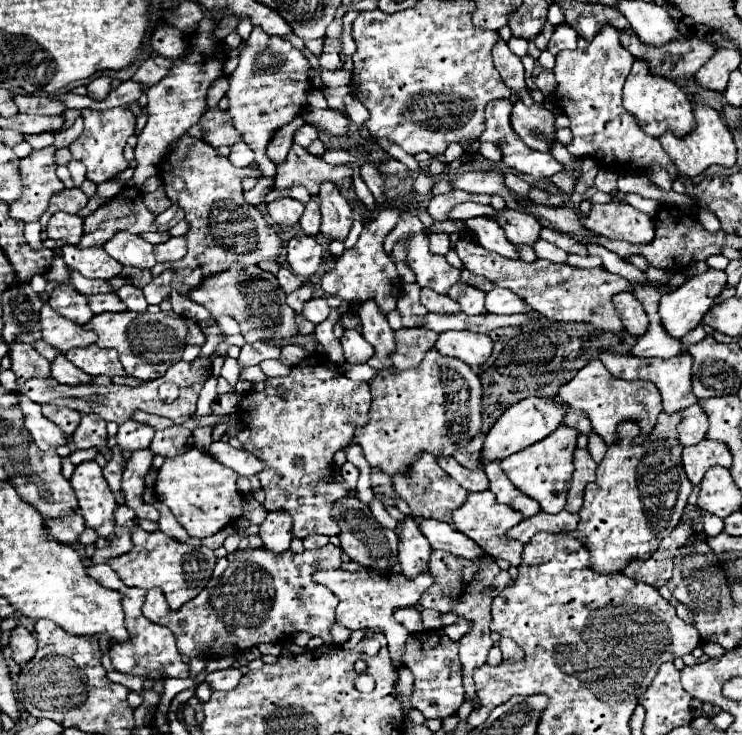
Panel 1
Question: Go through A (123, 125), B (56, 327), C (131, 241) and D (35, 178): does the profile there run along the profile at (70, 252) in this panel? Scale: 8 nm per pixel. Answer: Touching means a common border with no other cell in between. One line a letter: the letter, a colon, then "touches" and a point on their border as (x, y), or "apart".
A: apart
B: apart
C: touches (112, 257)
D: apart

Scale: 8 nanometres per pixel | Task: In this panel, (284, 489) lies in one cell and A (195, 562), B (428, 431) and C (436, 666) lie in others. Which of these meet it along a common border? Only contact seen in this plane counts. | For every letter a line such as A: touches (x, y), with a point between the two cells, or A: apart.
A: apart
B: touches (367, 414)
C: apart

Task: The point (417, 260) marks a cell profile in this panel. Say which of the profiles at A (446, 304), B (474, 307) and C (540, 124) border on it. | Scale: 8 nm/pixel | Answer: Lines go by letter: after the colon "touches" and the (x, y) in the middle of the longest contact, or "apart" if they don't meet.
A: touches (434, 291)
B: touches (452, 287)
C: apart

